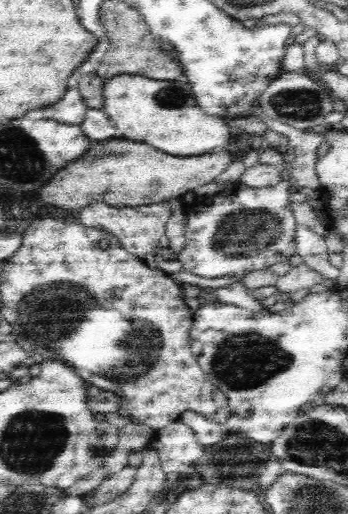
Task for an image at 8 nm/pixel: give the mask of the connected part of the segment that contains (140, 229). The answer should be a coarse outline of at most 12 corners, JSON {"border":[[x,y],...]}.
{"border":[[169,202],[117,208],[91,203],[85,227],[113,234],[139,258],[154,253],[172,215]]}

